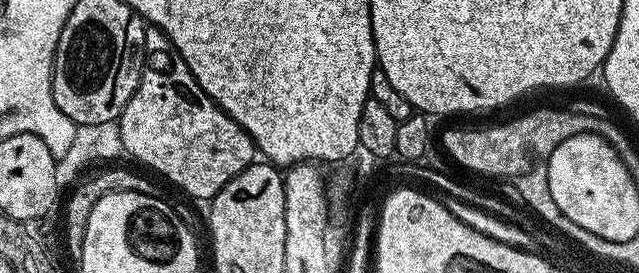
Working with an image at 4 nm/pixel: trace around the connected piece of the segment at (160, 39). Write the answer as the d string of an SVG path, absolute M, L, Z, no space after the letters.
M154 26L145 27L143 51L146 53L146 67L139 79L137 90L129 98L117 121L124 153L140 160L144 169L152 168L147 170L152 173L160 172L169 183L176 184L181 191L188 192L204 202L210 201L234 176L256 163L255 142L244 128L237 126L237 122L229 118L229 114L225 114L225 110L215 105L215 100L209 98L205 90L201 90L189 66L185 66L181 54L175 51L173 42L165 32Z

